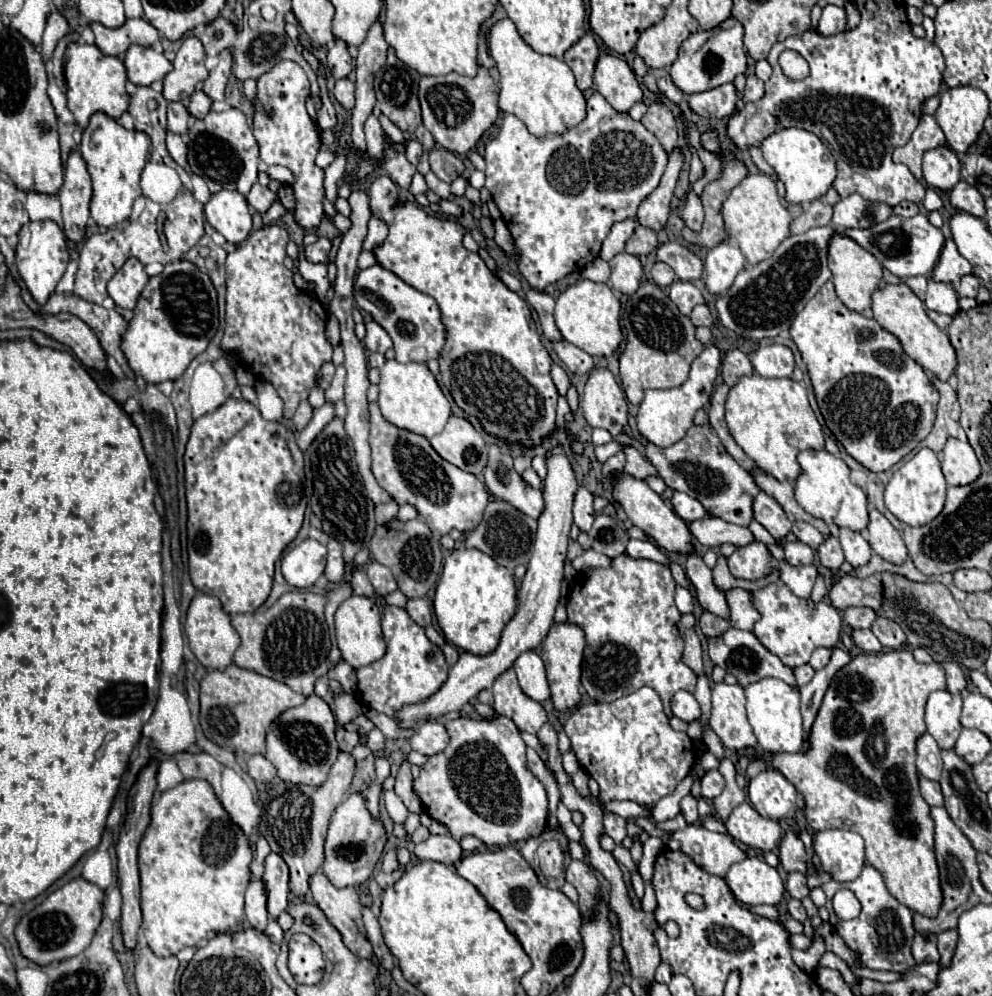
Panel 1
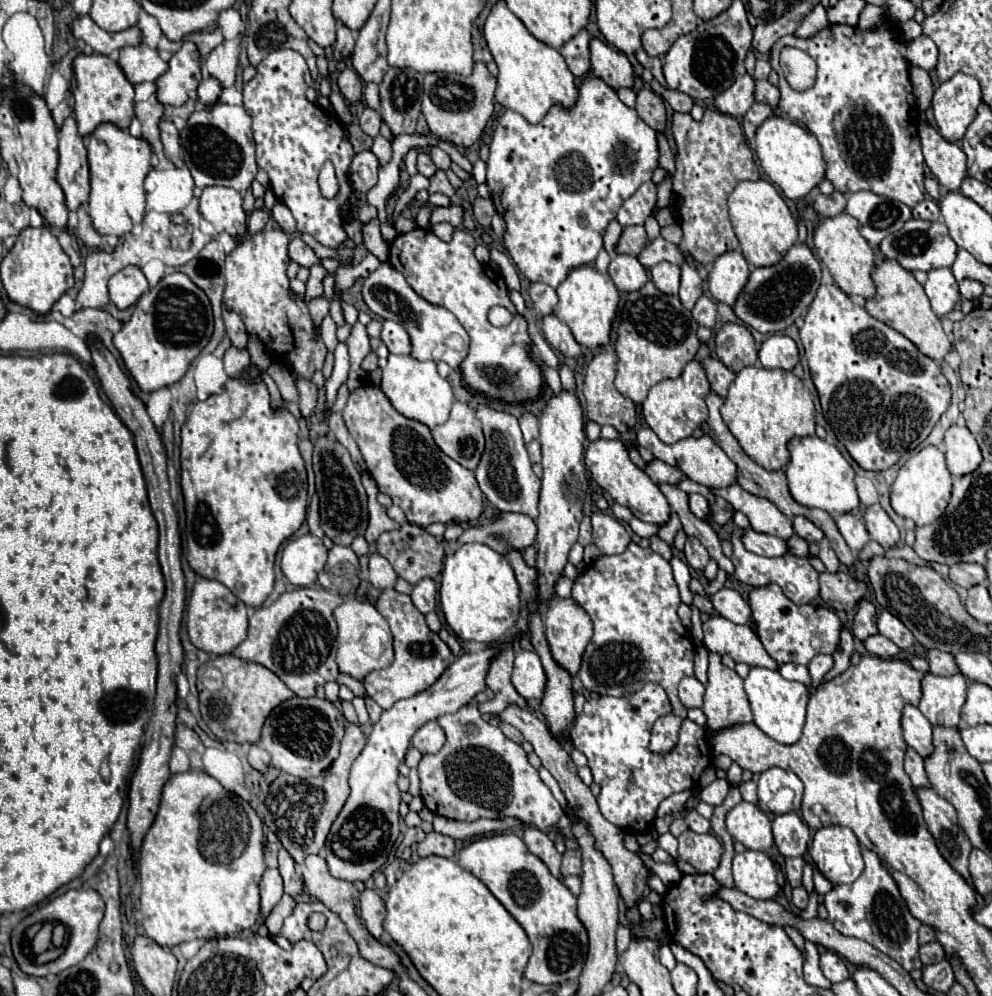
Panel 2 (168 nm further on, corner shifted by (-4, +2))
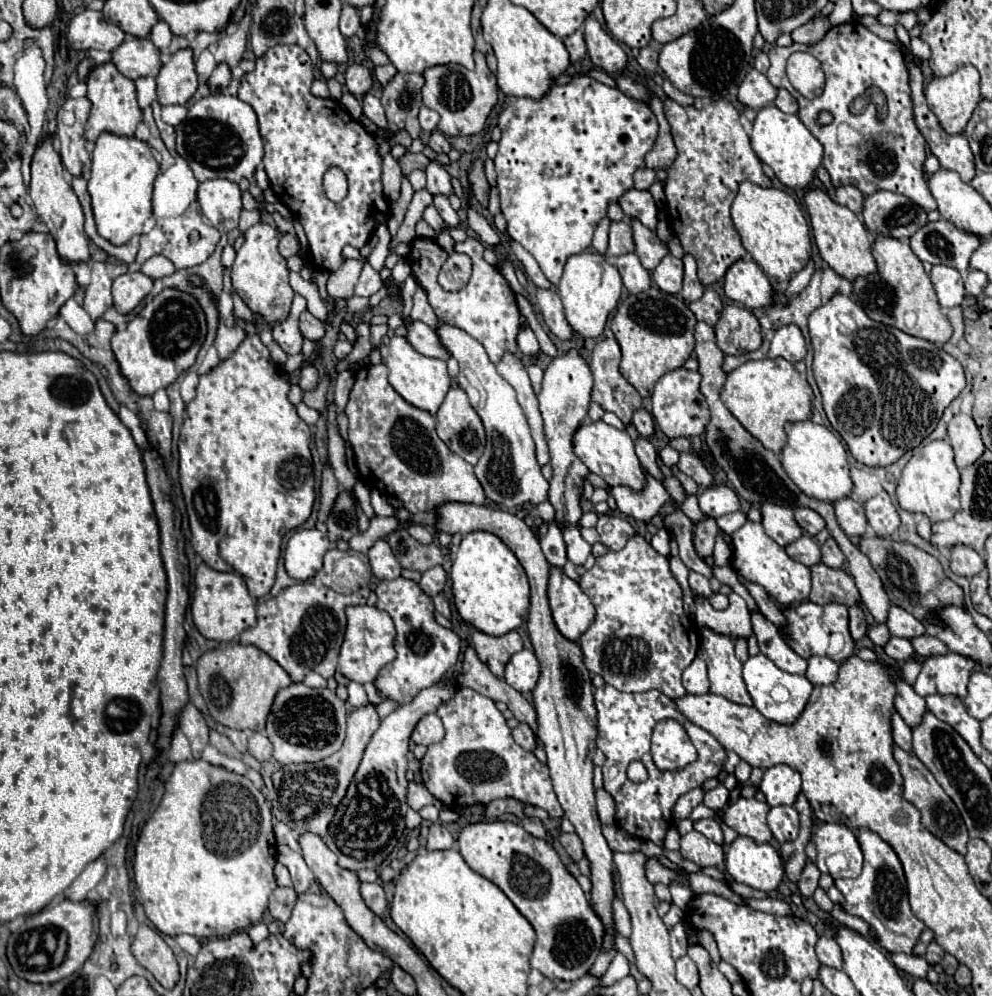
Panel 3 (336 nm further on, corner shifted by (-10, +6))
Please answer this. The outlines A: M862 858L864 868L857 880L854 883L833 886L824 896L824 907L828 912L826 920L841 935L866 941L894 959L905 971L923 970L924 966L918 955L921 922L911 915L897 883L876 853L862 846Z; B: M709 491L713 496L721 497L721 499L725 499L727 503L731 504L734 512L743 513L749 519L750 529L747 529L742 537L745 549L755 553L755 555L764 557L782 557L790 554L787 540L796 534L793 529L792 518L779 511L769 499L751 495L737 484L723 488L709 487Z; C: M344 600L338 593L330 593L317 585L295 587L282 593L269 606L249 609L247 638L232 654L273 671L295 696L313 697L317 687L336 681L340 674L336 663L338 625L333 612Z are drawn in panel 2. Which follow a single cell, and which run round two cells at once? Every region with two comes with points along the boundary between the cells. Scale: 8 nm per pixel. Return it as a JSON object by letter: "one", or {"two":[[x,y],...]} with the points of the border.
{"A":"one","B":{"two":[[750,529],[752,528],[756,532],[764,534],[772,534],[786,540]]},"C":"one"}

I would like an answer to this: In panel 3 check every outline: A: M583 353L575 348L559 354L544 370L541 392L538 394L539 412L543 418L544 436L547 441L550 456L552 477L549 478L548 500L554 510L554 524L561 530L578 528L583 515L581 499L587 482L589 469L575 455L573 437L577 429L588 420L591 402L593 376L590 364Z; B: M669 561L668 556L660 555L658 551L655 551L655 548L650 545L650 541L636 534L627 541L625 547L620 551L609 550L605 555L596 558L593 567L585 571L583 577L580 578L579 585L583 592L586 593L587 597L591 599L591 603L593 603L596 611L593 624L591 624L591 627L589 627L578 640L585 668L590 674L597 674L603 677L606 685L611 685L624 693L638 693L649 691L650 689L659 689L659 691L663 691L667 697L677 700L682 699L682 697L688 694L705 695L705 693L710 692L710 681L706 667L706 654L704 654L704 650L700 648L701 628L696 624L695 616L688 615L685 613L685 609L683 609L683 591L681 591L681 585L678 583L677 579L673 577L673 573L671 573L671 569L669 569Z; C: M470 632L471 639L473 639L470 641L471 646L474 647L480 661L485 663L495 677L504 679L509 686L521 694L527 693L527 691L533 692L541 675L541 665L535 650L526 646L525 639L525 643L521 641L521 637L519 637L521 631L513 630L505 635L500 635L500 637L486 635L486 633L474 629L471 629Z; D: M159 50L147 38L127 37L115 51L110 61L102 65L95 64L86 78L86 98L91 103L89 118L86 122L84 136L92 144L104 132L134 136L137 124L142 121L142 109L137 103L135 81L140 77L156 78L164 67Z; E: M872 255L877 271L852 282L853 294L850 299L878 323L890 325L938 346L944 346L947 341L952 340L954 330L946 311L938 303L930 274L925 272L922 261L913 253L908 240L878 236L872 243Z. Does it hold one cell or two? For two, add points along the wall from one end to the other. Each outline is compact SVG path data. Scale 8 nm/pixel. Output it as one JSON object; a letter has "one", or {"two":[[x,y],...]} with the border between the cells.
{"A":"one","B":{"two":[[700,648],[681,674],[682,687],[688,693]]},"C":{"two":[[525,647],[515,652],[508,659],[504,666],[504,678]]},"D":{"two":[[110,59],[121,72],[133,82]]},"E":"one"}

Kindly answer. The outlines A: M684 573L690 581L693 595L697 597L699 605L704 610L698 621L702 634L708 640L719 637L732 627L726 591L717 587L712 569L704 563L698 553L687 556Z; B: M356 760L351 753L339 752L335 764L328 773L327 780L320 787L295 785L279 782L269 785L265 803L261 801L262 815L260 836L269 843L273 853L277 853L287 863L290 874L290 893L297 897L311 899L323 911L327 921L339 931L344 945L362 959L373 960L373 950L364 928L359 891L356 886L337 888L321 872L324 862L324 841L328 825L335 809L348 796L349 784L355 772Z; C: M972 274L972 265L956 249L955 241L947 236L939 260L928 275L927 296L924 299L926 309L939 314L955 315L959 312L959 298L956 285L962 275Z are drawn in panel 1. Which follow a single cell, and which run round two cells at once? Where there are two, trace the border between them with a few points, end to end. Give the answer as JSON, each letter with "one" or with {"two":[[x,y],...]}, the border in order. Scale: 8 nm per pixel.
{"A":{"two":[[704,611],[707,610],[729,620]]},"B":{"two":[[320,871],[309,881],[310,896]]},"C":{"two":[[928,278],[930,277],[935,281],[951,282],[955,286]]}}

